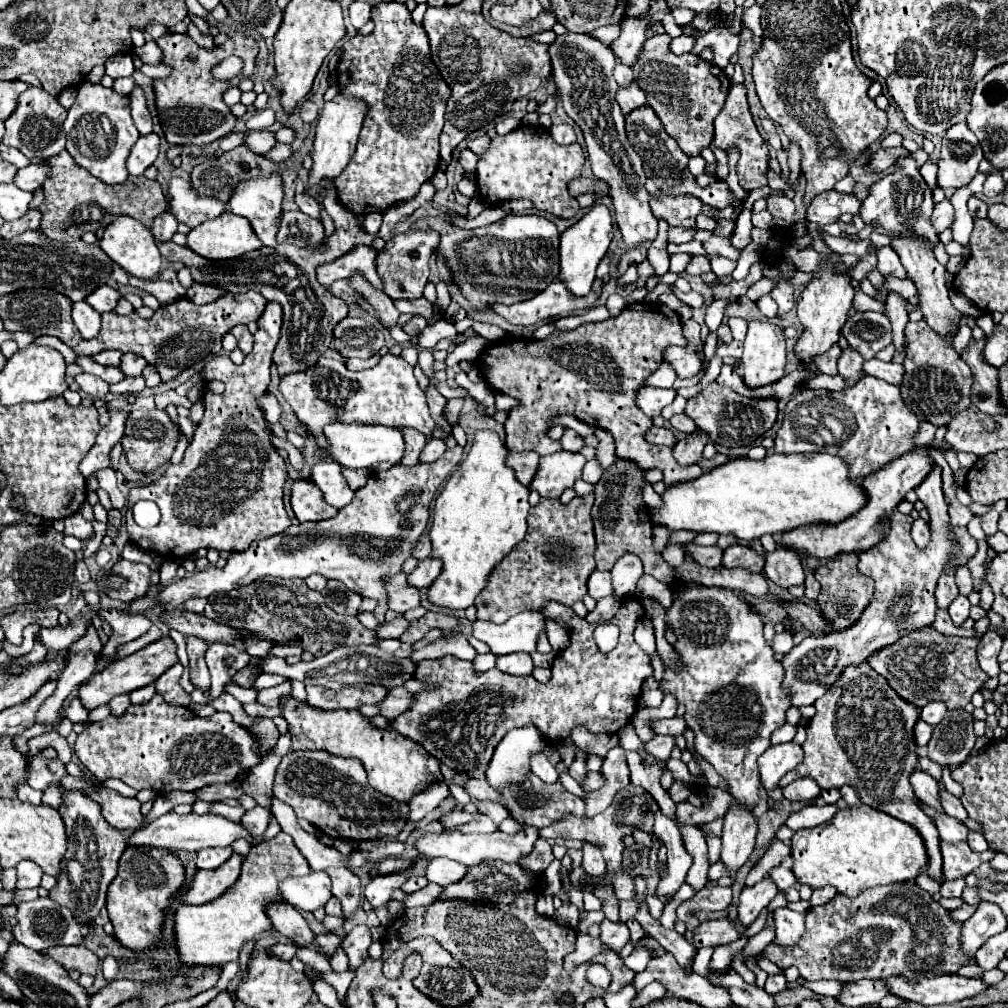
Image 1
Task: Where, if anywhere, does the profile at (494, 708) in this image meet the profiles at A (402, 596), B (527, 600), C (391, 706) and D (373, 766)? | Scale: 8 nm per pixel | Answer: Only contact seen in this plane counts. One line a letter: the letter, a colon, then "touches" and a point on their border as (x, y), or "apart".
A: apart
B: touches (556, 601)
C: touches (405, 710)
D: touches (416, 742)

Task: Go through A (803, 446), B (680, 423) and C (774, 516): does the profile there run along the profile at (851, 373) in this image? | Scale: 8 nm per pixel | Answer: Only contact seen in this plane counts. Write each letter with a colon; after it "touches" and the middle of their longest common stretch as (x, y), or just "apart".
A: touches (854, 385)
B: apart
C: apart

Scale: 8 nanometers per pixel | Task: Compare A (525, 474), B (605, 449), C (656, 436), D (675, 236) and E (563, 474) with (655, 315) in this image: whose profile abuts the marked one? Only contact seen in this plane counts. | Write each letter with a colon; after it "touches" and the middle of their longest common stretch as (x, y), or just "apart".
A: touches (527, 451)
B: touches (612, 437)
C: touches (654, 443)
D: apart
E: touches (552, 453)

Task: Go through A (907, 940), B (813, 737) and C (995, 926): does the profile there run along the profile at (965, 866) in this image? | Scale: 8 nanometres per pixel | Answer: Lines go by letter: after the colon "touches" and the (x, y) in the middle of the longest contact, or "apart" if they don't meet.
A: apart
B: touches (942, 860)
C: apart

